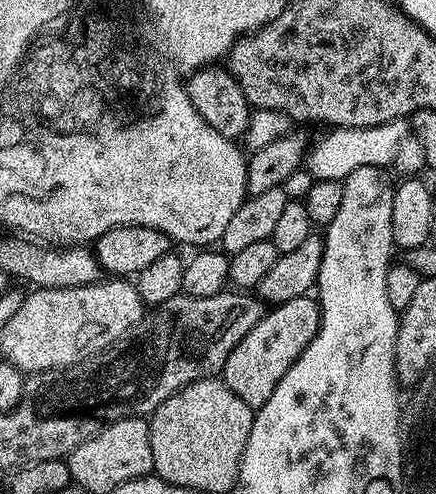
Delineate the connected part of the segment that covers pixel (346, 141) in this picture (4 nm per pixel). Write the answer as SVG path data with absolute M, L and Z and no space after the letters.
M406 118L391 119L388 123L375 123L372 127L355 127L359 125L344 125L328 130L327 136L320 141L319 147L310 148L309 154L305 159L305 170L317 179L337 179L344 180L349 177L349 173L353 173L353 169L361 169L365 166L390 168L397 157L397 149L401 145L401 141L405 141L409 134L409 123Z

